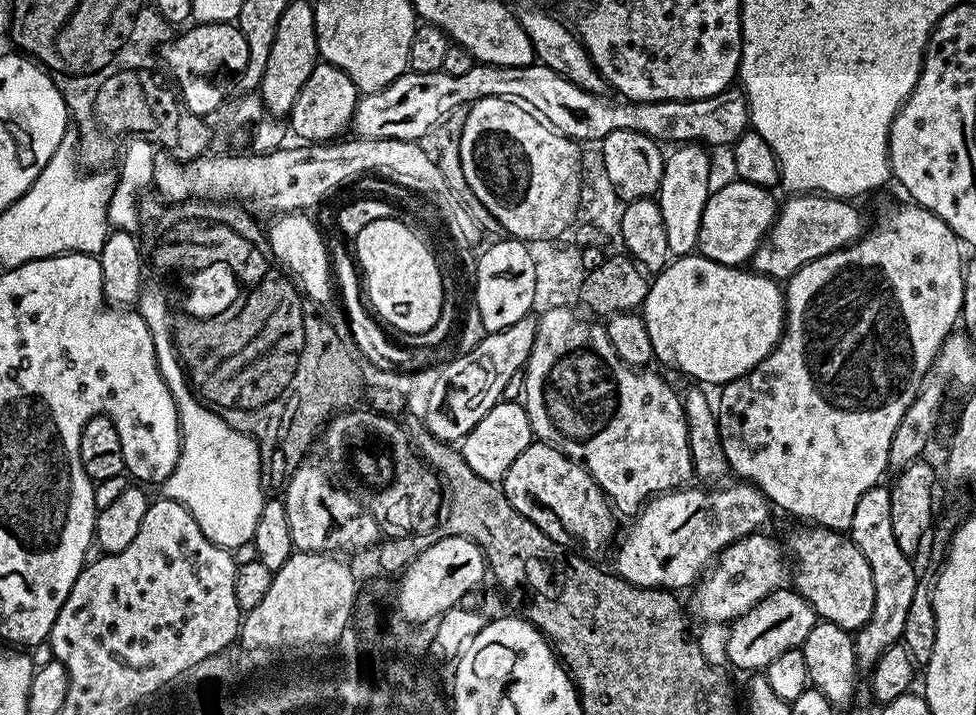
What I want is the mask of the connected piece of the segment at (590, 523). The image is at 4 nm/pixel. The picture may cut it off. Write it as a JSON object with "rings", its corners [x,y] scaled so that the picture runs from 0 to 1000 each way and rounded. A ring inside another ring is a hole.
{"rings":[[[546,618],[527,641],[527,648],[523,650],[523,657],[518,657],[514,673],[514,681],[523,708],[531,713],[547,736],[551,736],[564,752],[568,752],[573,761],[581,762],[582,750],[587,750],[593,765],[598,766],[619,766],[627,755],[627,722],[629,712],[622,694],[609,674],[609,669],[590,643],[586,643],[579,632],[573,632],[567,621],[556,618]]]}

